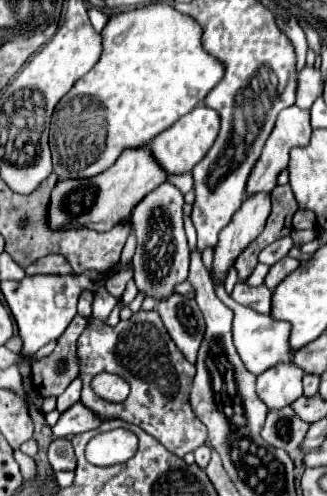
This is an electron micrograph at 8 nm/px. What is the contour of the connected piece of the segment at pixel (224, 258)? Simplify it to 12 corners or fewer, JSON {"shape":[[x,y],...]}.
{"shape":[[269,194],[247,196],[219,234],[213,282],[265,228]]}

